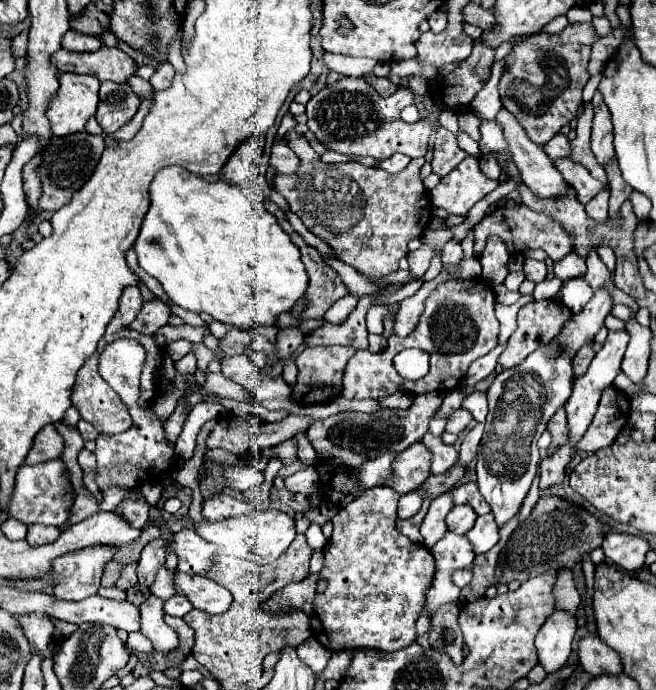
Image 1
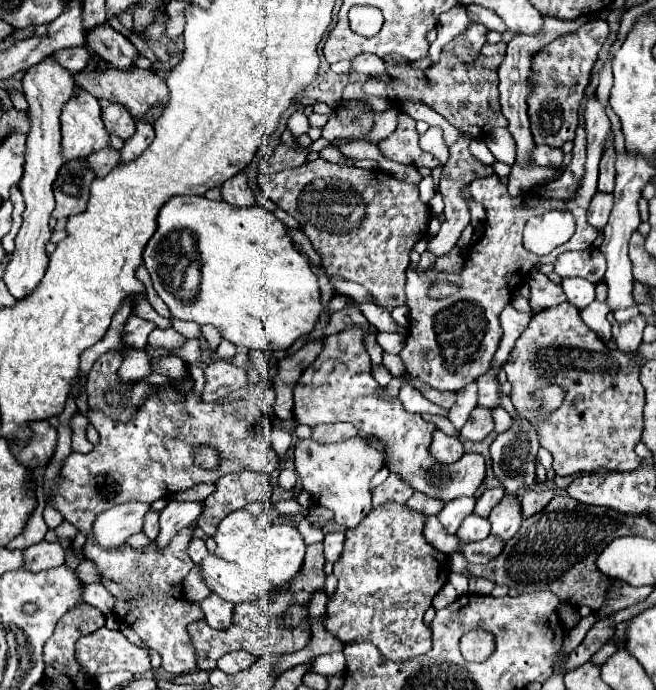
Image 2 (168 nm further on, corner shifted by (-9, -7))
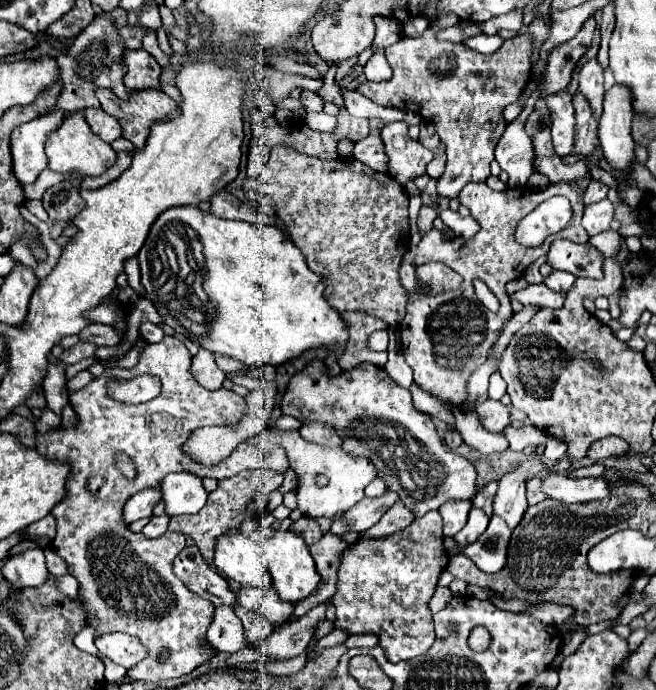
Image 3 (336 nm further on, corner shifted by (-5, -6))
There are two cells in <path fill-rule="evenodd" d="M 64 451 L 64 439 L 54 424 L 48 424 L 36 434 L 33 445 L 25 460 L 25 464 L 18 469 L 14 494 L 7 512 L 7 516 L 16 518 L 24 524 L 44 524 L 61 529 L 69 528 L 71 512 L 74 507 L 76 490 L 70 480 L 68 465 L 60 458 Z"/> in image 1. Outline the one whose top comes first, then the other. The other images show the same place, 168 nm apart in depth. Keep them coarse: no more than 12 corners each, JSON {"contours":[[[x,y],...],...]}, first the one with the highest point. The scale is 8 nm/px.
{"contours":[[[54,424],[36,434],[28,465],[60,458],[64,439]],[[62,458],[23,464],[7,516],[72,525],[78,496]]]}

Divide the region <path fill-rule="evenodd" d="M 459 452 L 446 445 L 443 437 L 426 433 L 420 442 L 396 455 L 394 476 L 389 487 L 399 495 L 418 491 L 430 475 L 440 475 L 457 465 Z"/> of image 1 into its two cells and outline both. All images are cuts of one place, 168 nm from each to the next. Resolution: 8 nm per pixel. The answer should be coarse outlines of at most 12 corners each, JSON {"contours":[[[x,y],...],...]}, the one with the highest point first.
{"contours":[[[426,433],[422,443],[432,451],[431,475],[457,465],[459,452],[443,437]],[[422,441],[396,455],[389,487],[418,491],[431,475],[432,451]]]}

